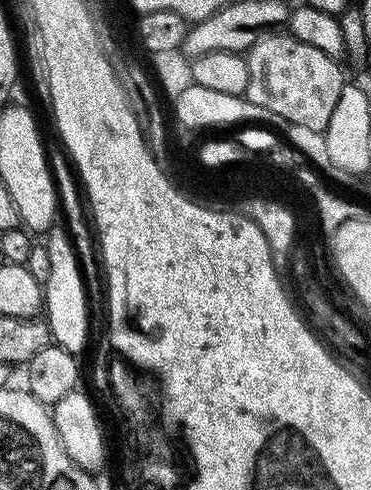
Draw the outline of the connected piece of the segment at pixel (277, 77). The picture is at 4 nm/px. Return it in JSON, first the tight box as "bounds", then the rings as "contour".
{"bounds":[245,34,348,134],"contour":[[[289,34],[263,36],[250,47],[245,57],[246,77],[250,83],[246,88],[246,99],[256,106],[264,106],[264,110],[272,110],[272,114],[280,114],[280,118],[288,122],[296,122],[296,126],[304,126],[312,134],[325,133],[328,121],[336,110],[336,101],[340,99],[344,85],[348,83],[347,77],[342,77],[343,65],[339,61]]]}

